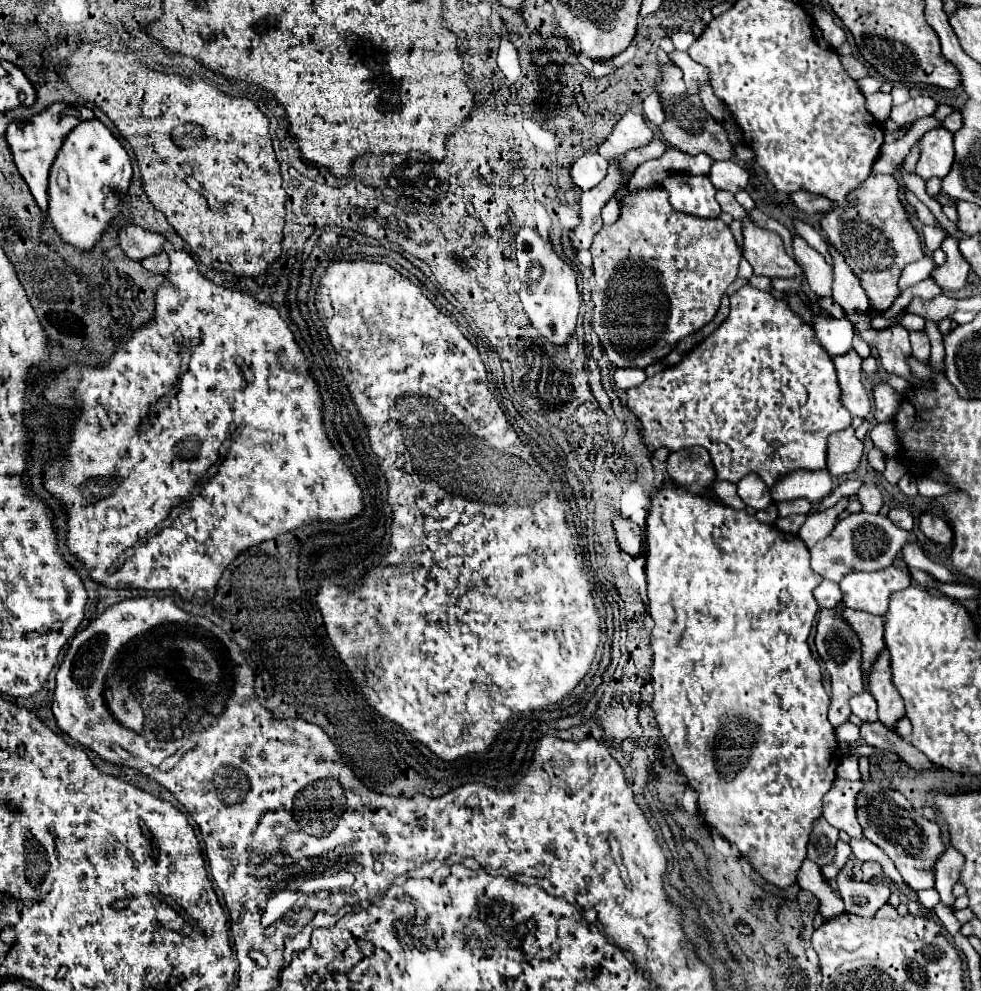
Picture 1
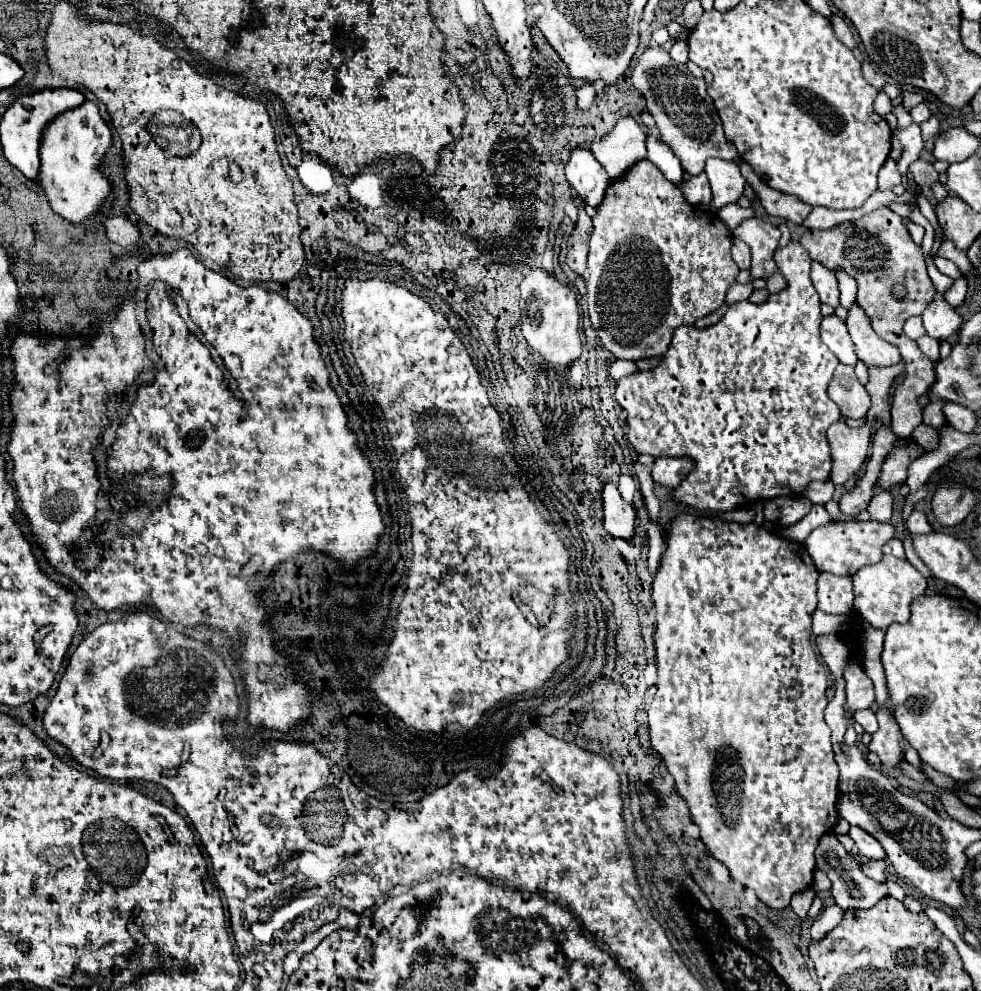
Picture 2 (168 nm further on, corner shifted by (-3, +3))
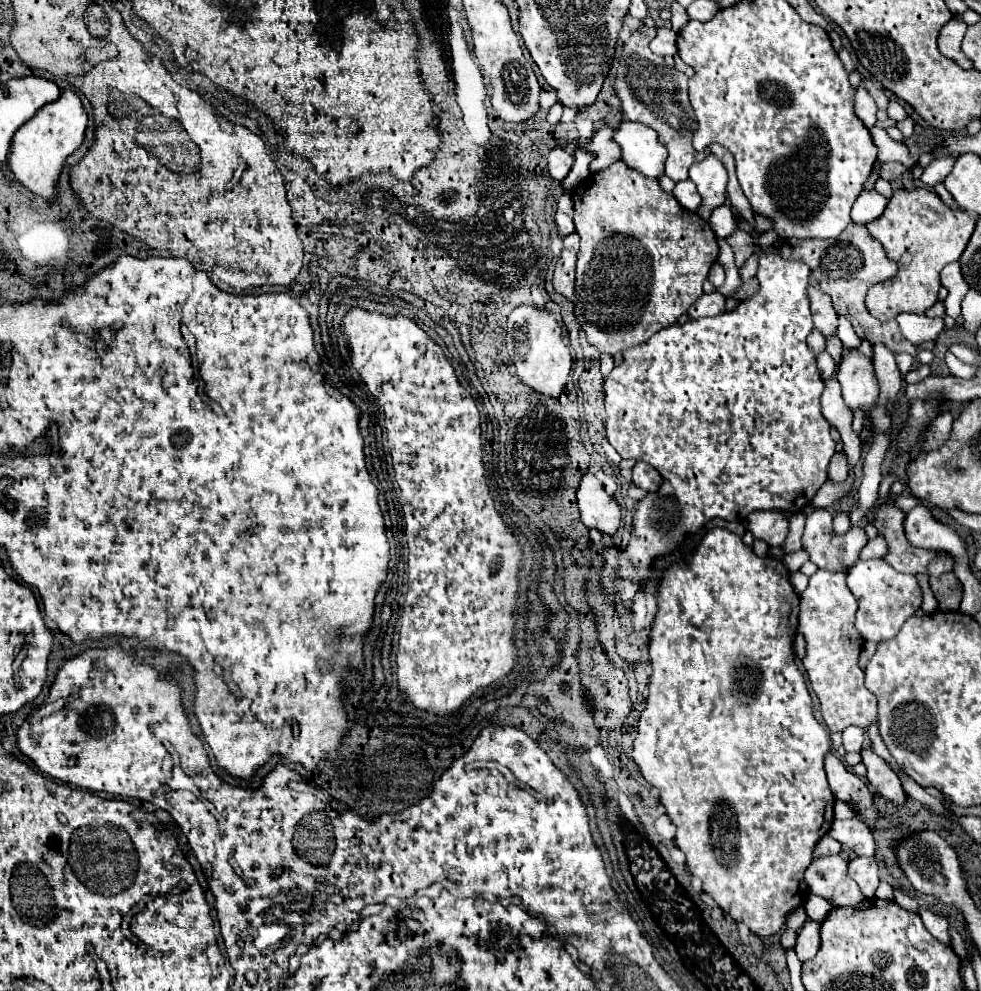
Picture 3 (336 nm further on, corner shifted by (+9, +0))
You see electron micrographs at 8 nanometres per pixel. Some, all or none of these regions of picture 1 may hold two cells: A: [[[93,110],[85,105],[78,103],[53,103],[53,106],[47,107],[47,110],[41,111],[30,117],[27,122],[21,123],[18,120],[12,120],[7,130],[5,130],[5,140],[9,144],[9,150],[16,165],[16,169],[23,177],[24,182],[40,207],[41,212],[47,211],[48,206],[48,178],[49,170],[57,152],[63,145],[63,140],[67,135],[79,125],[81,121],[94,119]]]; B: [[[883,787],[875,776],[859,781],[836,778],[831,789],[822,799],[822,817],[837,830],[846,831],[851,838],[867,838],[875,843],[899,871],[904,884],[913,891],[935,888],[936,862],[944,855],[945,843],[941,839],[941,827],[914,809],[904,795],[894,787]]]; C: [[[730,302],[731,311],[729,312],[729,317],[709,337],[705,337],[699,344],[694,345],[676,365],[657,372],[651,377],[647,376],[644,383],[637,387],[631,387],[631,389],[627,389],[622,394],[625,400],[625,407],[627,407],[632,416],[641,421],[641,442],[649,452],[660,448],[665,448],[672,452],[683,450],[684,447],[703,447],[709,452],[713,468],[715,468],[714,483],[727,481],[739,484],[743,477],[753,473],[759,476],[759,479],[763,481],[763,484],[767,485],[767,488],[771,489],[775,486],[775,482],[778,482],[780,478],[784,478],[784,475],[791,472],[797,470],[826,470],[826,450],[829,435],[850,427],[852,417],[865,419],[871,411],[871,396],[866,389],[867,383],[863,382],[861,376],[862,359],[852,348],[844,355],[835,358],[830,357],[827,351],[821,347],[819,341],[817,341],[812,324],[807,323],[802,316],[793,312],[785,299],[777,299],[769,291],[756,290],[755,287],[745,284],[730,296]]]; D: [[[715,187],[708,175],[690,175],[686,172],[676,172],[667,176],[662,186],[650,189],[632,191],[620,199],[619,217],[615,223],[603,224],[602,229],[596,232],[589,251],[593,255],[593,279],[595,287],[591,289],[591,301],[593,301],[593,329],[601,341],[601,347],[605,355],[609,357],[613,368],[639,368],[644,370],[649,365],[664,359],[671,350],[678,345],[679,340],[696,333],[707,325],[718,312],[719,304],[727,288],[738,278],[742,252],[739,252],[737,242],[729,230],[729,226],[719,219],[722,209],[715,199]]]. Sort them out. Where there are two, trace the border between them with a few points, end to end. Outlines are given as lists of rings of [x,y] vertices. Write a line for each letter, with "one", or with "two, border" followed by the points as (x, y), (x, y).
A: one
B: two, border (859, 780), (862, 782), (862, 786), (855, 798), (855, 813), (864, 837)
C: two, border (832, 358), (831, 362), (835, 369), (838, 389), (840, 391), (840, 402), (852, 416)
D: two, border (662, 185), (667, 194), (668, 201), (676, 210), (704, 218), (718, 218)

